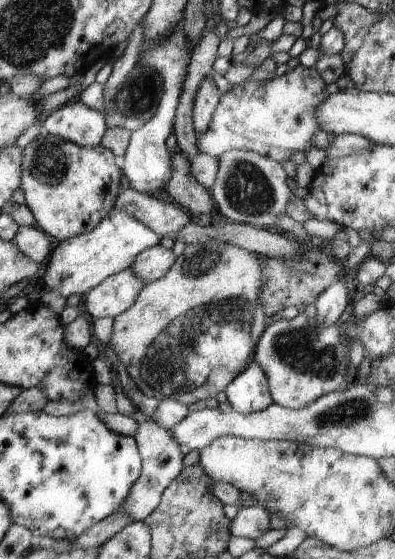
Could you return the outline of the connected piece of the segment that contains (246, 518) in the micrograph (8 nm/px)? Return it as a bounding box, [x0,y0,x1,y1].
[230,504,272,539]

